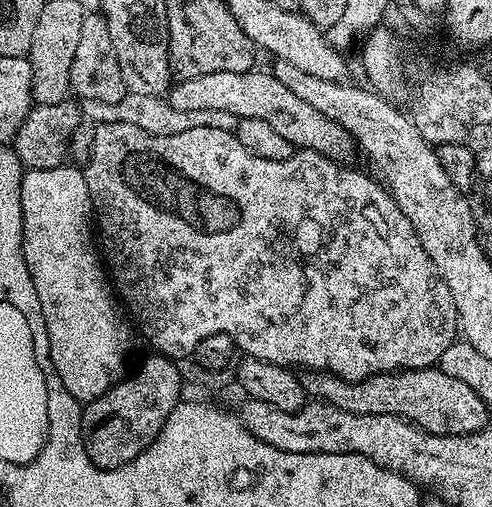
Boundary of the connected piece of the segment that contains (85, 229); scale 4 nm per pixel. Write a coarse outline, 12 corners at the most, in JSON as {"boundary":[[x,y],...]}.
{"boundary":[[23,173],[23,257],[57,378],[90,402],[132,325],[97,251],[86,175]]}

